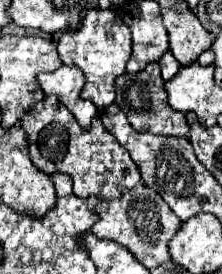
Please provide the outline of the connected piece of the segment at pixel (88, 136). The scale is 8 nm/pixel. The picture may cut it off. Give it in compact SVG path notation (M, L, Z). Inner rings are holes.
M45 98L41 104L35 104L31 112L27 112L21 120L27 136L29 136L29 156L33 164L45 172L55 174L63 172L69 174L73 180L73 192L75 196L87 200L89 196L95 196L99 200L113 200L119 198L127 188L135 188L141 182L141 172L137 164L131 160L129 152L121 148L121 144L111 136L111 132L105 130L99 118L91 122L91 128L81 128L59 104L57 100Z

